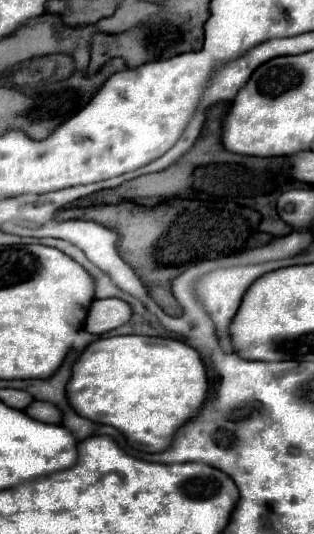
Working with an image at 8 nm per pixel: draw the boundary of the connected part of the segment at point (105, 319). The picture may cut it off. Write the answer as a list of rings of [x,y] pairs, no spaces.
[[[95,298],[95,302],[91,302],[87,310],[85,330],[91,334],[103,334],[125,324],[129,318],[131,308],[127,302],[119,298],[105,298],[105,300]]]

